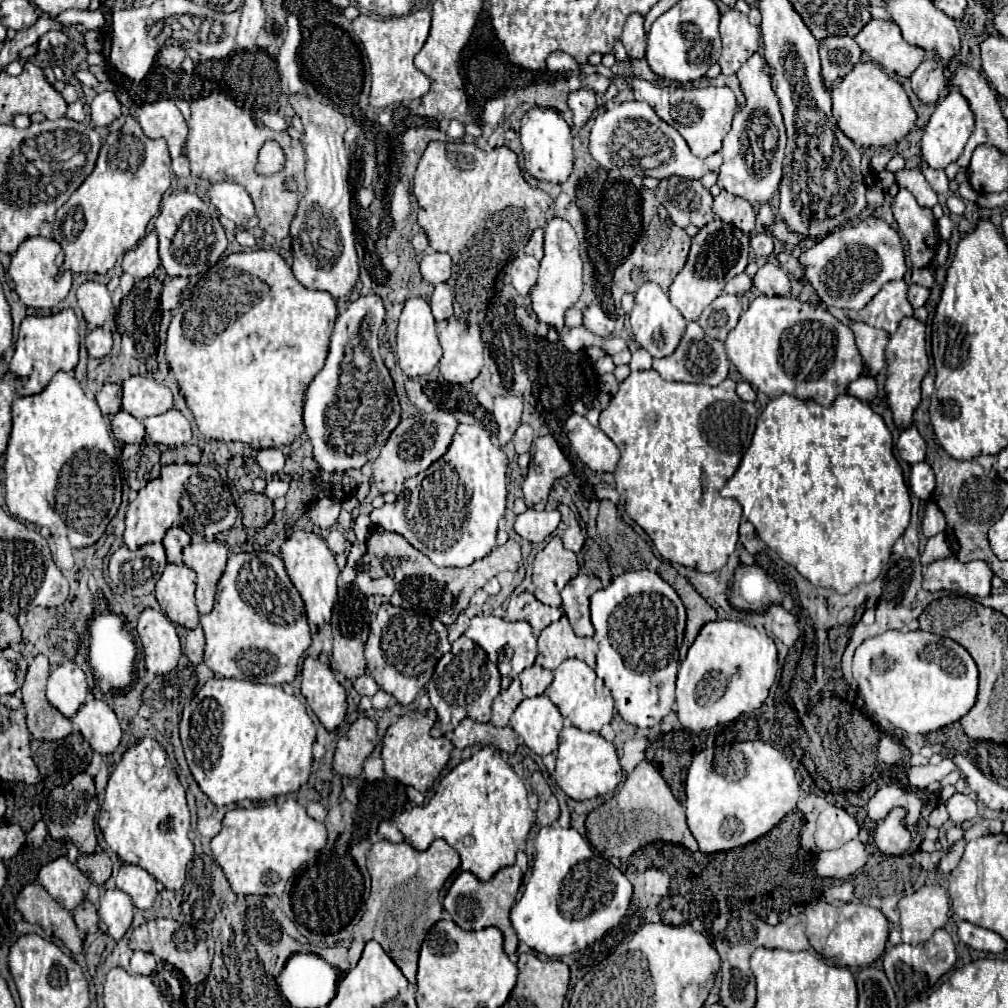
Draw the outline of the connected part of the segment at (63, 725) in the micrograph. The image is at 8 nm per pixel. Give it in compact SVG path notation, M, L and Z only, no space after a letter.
M38 654L28 668L22 684L22 702L26 708L26 722L32 738L36 740L62 740L72 732L70 720L64 718L44 696L50 664L44 654Z

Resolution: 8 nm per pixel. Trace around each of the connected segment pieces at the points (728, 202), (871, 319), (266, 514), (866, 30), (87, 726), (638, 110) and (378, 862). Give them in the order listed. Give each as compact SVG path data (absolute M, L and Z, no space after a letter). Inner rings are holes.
M720 192L720 196L714 198L712 210L722 222L734 224L736 228L740 228L746 234L754 232L756 212L748 200L742 200L738 196L728 194L728 192Z
M896 280L886 284L872 302L862 310L850 310L850 320L862 320L864 324L870 324L874 328L882 328L888 334L892 334L898 328L898 322L906 316L912 316L912 306L906 300L906 284L904 280Z
M252 490L244 492L240 496L238 508L242 512L244 528L252 528L252 530L264 528L274 516L272 500L266 494L258 494L258 492L252 492Z
M870 20L854 40L874 64L900 78L910 78L926 58L922 48L910 46L902 38L900 28L886 20Z
M88 698L86 704L70 718L90 748L102 756L114 754L122 740L122 730L116 714L96 698Z
M624 102L616 108L608 108L604 114L596 116L590 130L590 154L606 170L618 170L622 178L630 180L632 176L682 176L690 180L700 180L708 172L718 172L722 166L722 154L716 152L704 160L696 158L686 140L678 134L676 128L670 128L664 120L646 102Z
M380 840L367 855L367 868L372 876L370 896L366 901L361 920L354 926L354 934L348 958L354 968L365 944L376 940L392 956L394 964L402 970L410 986L416 984L420 946L428 930L442 918L442 904L438 894L446 878L460 866L458 852L444 840L434 840L426 852L412 848L408 842L392 844Z

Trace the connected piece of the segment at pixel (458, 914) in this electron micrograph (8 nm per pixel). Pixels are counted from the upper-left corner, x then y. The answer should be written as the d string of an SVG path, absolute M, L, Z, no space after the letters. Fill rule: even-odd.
M508 866L498 870L488 882L478 882L478 878L470 872L460 872L452 882L446 894L446 912L462 930L482 930L488 926L496 926L504 934L504 952L510 956L516 952L518 938L510 924L510 908L516 900L518 888L522 882L522 872L518 866Z

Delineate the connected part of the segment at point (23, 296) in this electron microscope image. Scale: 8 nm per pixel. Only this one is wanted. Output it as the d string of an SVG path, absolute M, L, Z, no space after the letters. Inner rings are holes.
M38 236L38 238L28 238L26 242L20 244L18 252L12 256L12 264L8 268L8 274L10 274L12 282L14 282L14 290L18 292L18 298L28 308L48 310L48 308L54 308L58 302L62 302L64 290L56 290L56 276L60 272L62 262L64 262L62 248L54 240L42 240ZM44 262L46 262L46 266L42 266Z

